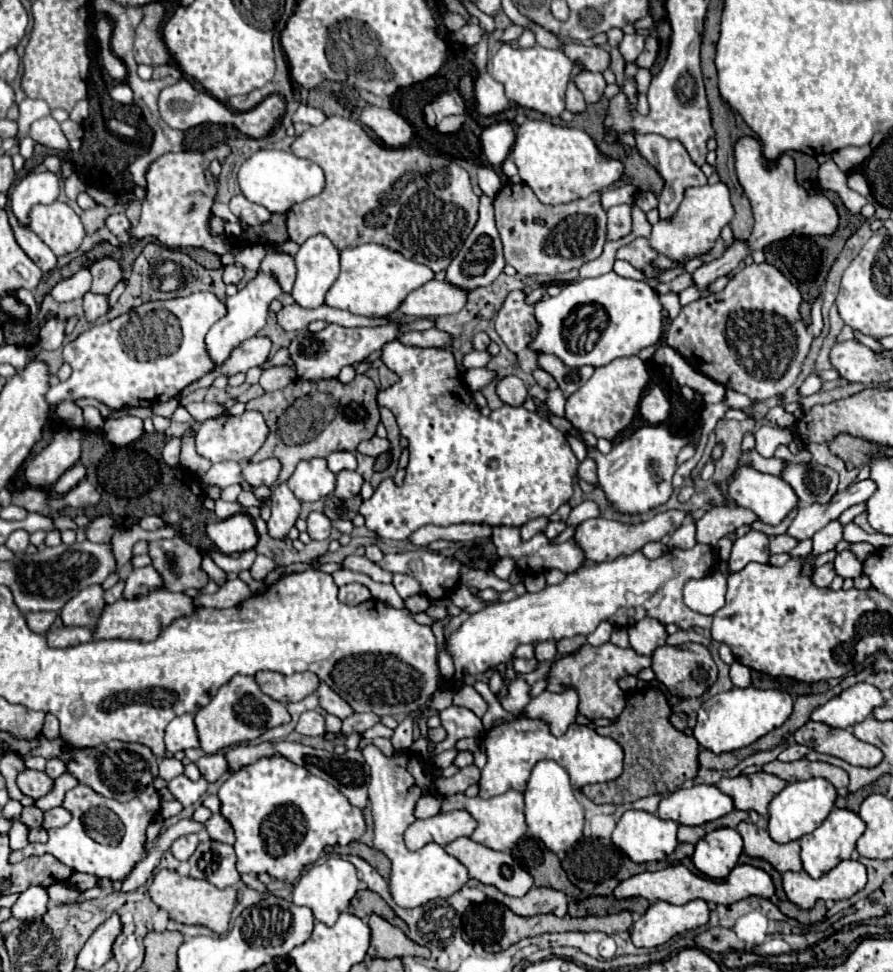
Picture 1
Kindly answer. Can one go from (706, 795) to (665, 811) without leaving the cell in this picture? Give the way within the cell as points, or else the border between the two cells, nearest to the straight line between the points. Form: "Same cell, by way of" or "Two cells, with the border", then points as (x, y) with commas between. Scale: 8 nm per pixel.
Same cell, by way of (702, 792)

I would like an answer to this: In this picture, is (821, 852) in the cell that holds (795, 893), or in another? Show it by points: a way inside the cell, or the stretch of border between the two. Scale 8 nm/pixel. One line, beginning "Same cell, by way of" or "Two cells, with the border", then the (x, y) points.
Two cells, with the border (802, 871), (809, 874), (811, 878), (818, 880), (827, 872), (833, 870), (843, 860), (851, 859)

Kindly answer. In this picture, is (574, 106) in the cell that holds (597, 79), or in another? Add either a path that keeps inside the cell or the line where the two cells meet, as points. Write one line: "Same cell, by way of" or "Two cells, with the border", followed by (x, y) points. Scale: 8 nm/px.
Two cells, with the border (571, 80), (575, 82), (577, 88), (579, 88), (579, 90), (583, 93), (585, 102), (588, 105)

